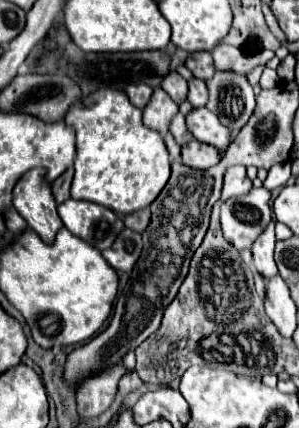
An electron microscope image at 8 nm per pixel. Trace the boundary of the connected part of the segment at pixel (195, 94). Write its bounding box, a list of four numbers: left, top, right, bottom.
[187,78,207,106]

